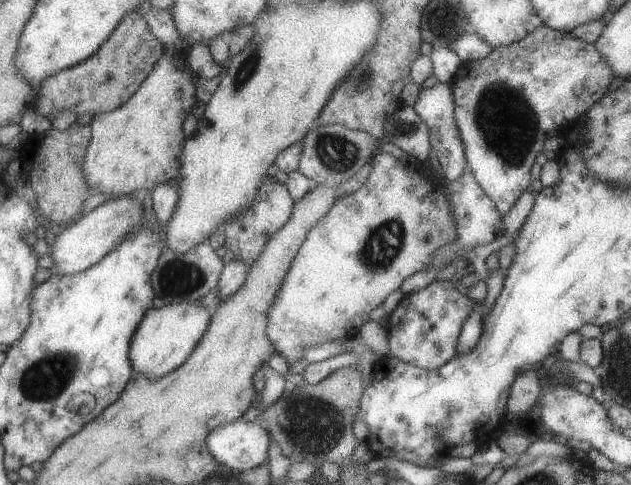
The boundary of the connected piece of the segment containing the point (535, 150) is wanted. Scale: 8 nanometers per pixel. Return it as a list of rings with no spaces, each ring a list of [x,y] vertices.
[[[545,25],[538,26],[519,42],[514,42],[502,47],[495,47],[492,53],[489,53],[480,61],[467,63],[460,67],[449,83],[455,97],[456,123],[460,130],[461,142],[464,146],[467,168],[475,175],[479,186],[481,186],[483,192],[495,203],[495,206],[502,216],[511,210],[514,202],[521,196],[523,191],[530,189],[533,179],[529,172],[531,172],[531,168],[533,168],[533,164],[535,164],[536,157],[542,152],[545,152],[543,145],[547,142],[547,138],[563,136],[564,133],[568,133],[573,129],[578,122],[578,118],[581,115],[585,115],[591,106],[601,99],[605,93],[609,92],[609,85],[614,77],[615,74],[612,66],[606,61],[606,58],[603,58],[603,55],[597,50],[594,43],[586,43],[580,38],[577,38],[573,33],[564,33],[550,29]]]

